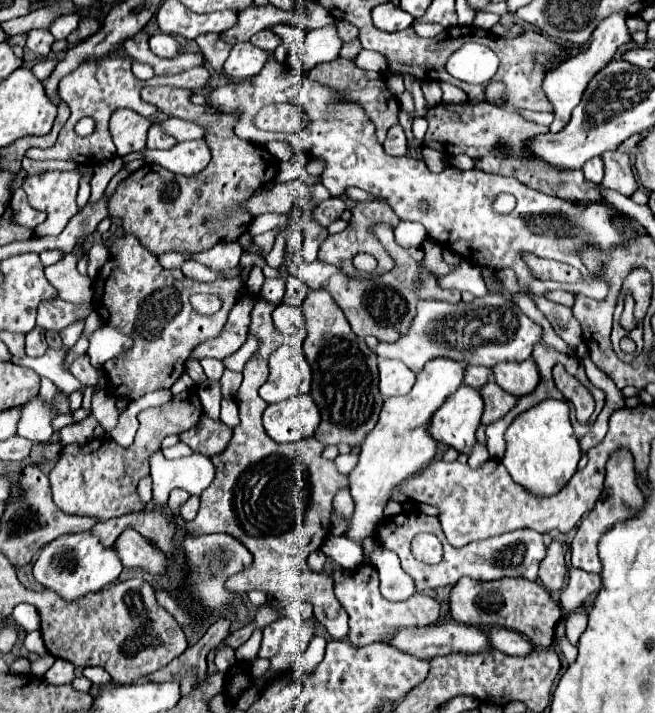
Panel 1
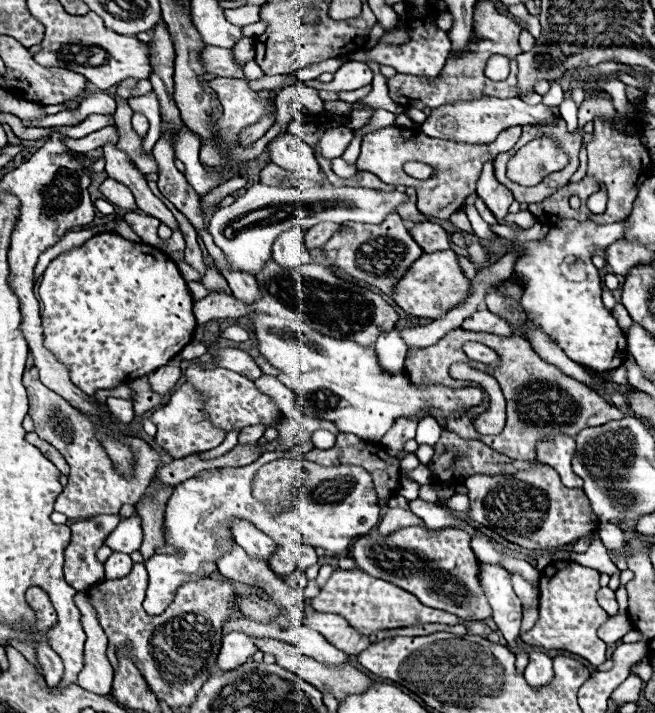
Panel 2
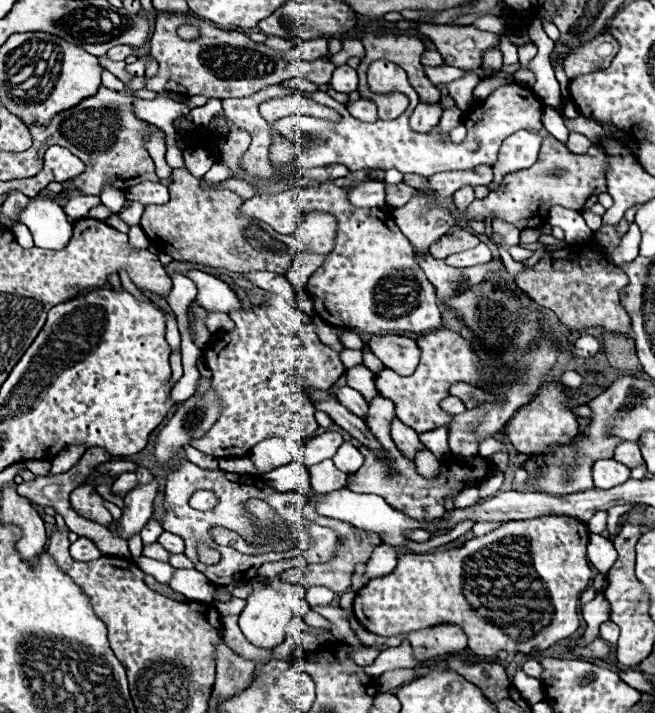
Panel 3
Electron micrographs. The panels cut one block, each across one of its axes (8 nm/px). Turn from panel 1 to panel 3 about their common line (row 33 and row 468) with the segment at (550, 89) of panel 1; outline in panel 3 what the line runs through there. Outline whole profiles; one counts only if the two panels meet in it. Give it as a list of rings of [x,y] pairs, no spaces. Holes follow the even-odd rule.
[[[598,460],[594,464],[594,484],[596,488],[608,490],[630,478],[630,468],[616,460]]]

